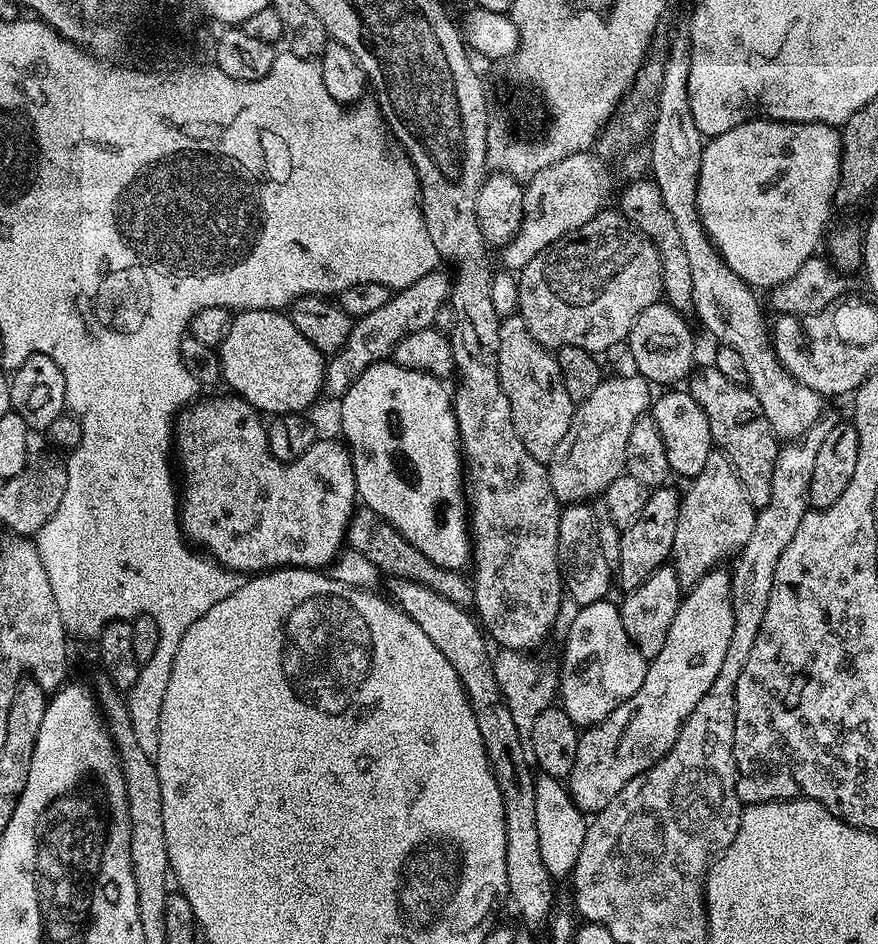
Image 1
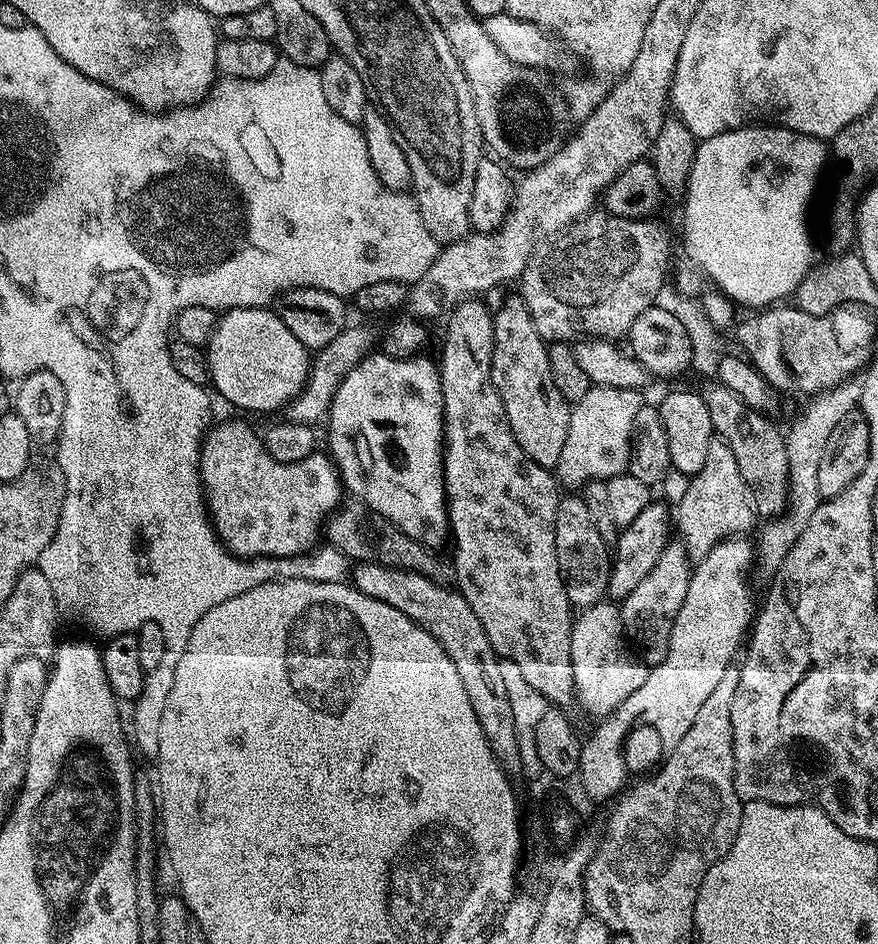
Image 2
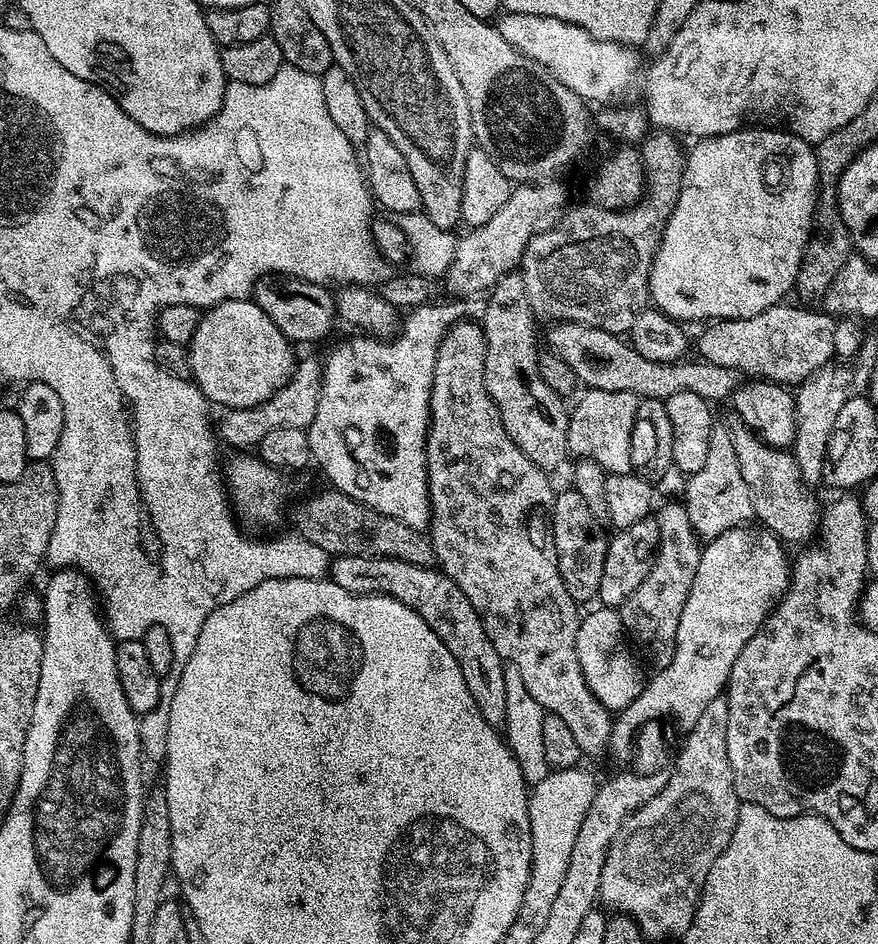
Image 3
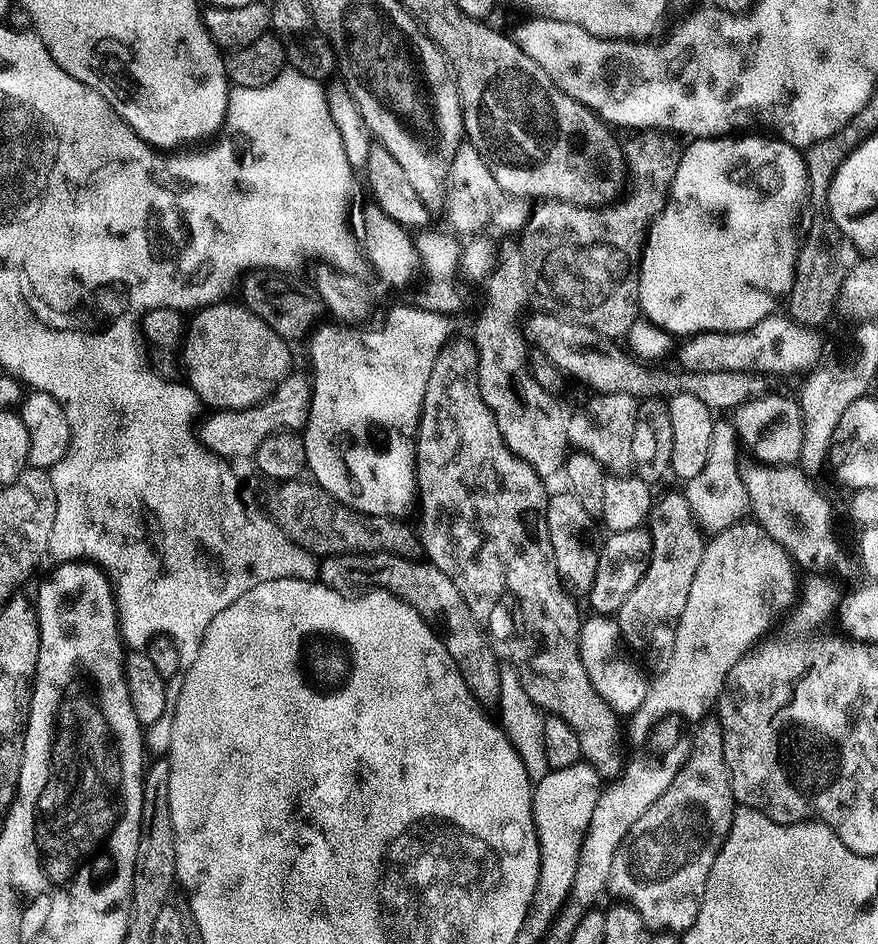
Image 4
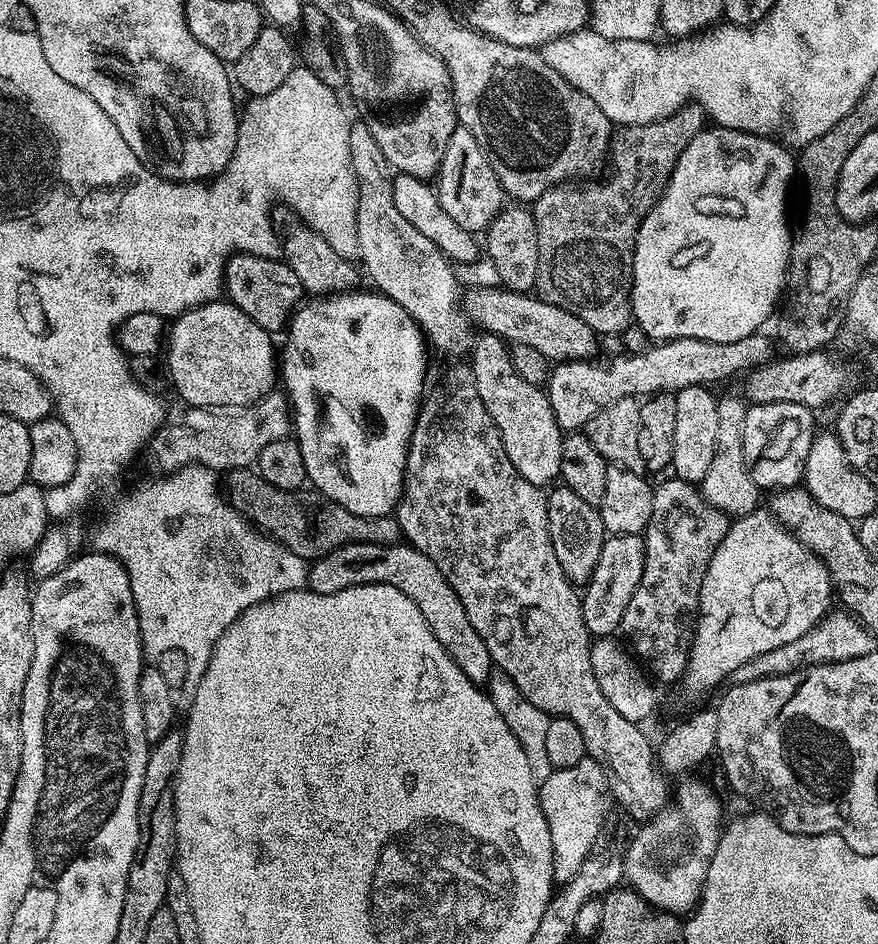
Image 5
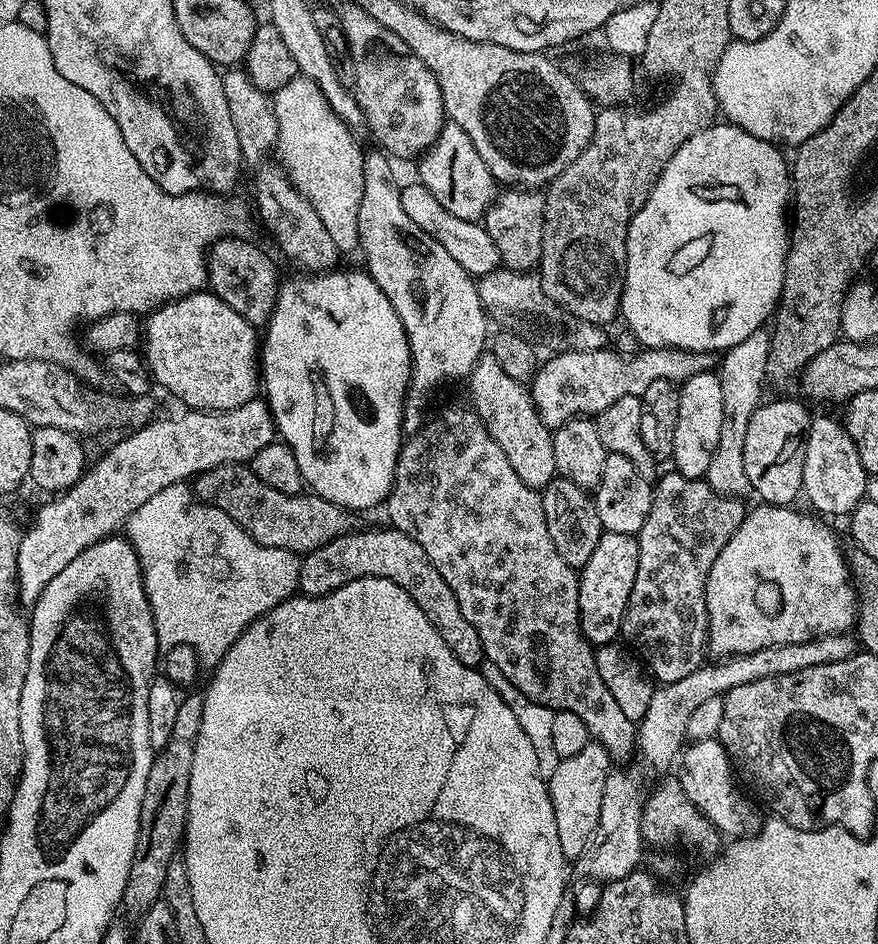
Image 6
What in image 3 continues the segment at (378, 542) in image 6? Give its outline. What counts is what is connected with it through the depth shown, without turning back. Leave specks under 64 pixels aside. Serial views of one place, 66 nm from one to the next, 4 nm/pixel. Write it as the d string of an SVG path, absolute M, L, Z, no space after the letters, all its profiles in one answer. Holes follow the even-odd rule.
M338 556L331 561L330 578L353 596L389 596L402 602L402 606L413 608L422 622L438 634L442 646L454 654L454 662L458 662L458 670L462 670L462 678L466 678L466 690L470 690L470 698L478 702L482 718L493 726L503 725L506 718L505 661L500 659L498 650L494 650L494 642L490 642L480 615L447 574L385 556Z

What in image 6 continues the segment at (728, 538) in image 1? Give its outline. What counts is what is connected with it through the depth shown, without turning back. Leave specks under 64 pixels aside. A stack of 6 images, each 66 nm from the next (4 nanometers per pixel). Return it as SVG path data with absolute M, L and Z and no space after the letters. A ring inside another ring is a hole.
M761 330L750 334L738 346L727 349L718 364L718 375L722 382L722 430L718 437L718 446L714 450L714 459L710 461L707 482L718 494L744 498L752 492L750 482L746 478L746 462L744 461L744 447L746 446L746 426L750 426L750 418L754 410L760 407L760 384L765 383L764 367L768 357L767 331Z

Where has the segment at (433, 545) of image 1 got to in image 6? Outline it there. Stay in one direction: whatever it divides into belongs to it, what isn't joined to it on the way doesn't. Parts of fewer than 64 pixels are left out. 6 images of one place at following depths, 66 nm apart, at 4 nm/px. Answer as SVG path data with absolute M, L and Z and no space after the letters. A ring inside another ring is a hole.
M325 270L315 274L296 274L300 276L292 276L289 280L287 277L281 283L280 293L276 296L276 305L262 332L258 359L263 399L272 412L279 439L289 444L294 450L294 458L298 458L298 470L302 470L305 485L315 495L326 498L331 504L360 514L363 513L363 508L372 508L375 504L383 505L392 490L394 470L400 457L402 443L404 397L408 395L408 386L412 383L412 355L408 345L408 335L402 326L402 318L398 318L394 306L390 306L390 298L382 294L382 290L374 283L367 271L340 271Z

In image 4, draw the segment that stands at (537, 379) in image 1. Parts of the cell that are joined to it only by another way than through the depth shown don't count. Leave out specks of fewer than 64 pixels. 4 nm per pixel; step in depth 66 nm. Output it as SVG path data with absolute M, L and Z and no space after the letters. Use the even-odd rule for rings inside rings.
M508 244L504 248L499 249L496 266L491 276L486 281L486 287L489 288L494 299L498 300L500 308L494 308L484 313L480 321L476 324L476 336L474 335L474 343L476 345L476 353L478 354L478 386L482 390L482 398L486 402L486 406L490 406L490 410L494 414L494 418L498 422L498 430L502 430L502 438L506 442L506 446L510 446L510 450L518 458L522 458L522 462L526 462L531 466L541 478L549 478L557 471L558 473L564 467L564 461L568 459L570 445L568 442L568 416L564 408L555 400L553 393L547 388L543 388L541 384L534 378L530 367L530 344L526 339L525 333L522 331L521 325L516 325L515 318L510 312L520 311L524 303L528 300L528 292L530 296L530 264L526 259L526 252L519 248L516 244Z

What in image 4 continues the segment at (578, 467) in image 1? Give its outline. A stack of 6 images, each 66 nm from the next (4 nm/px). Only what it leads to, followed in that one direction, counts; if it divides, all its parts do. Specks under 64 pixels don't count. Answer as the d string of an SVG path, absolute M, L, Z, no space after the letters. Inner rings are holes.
M602 392L593 395L576 413L568 416L568 442L575 449L594 454L612 474L628 474L634 469L634 422L637 397L628 393Z

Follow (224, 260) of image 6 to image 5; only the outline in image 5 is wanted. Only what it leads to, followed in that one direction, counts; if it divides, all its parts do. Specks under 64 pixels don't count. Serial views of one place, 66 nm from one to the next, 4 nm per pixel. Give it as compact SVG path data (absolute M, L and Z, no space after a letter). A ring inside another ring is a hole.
M247 254L229 256L224 268L223 291L231 304L242 310L242 314L254 318L262 330L273 334L285 331L292 313L305 295L304 287L298 282L298 274L294 274L283 259Z

